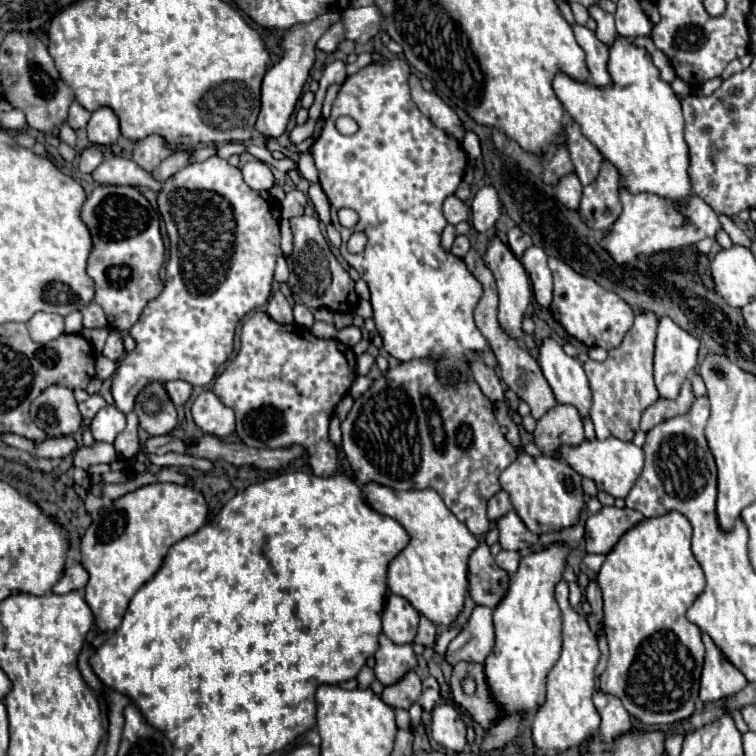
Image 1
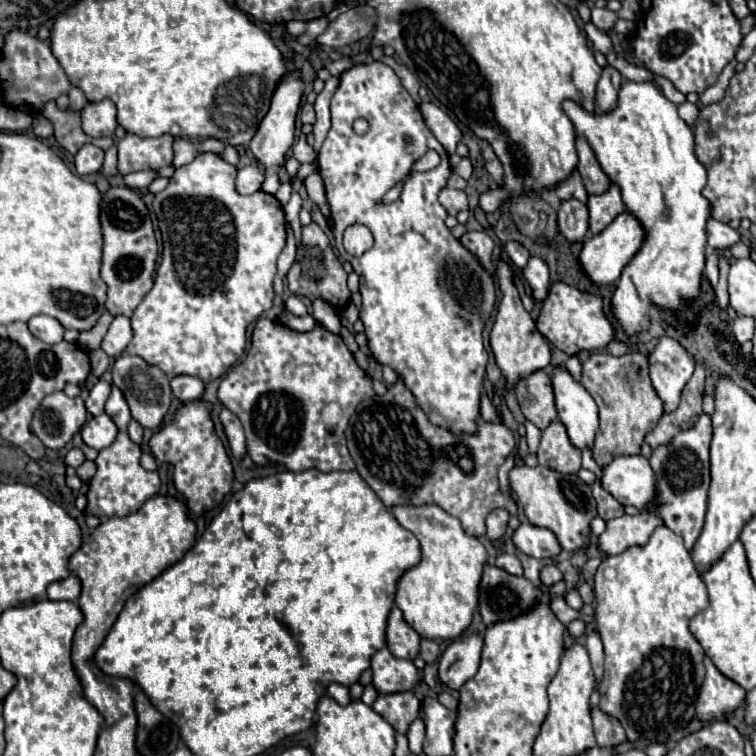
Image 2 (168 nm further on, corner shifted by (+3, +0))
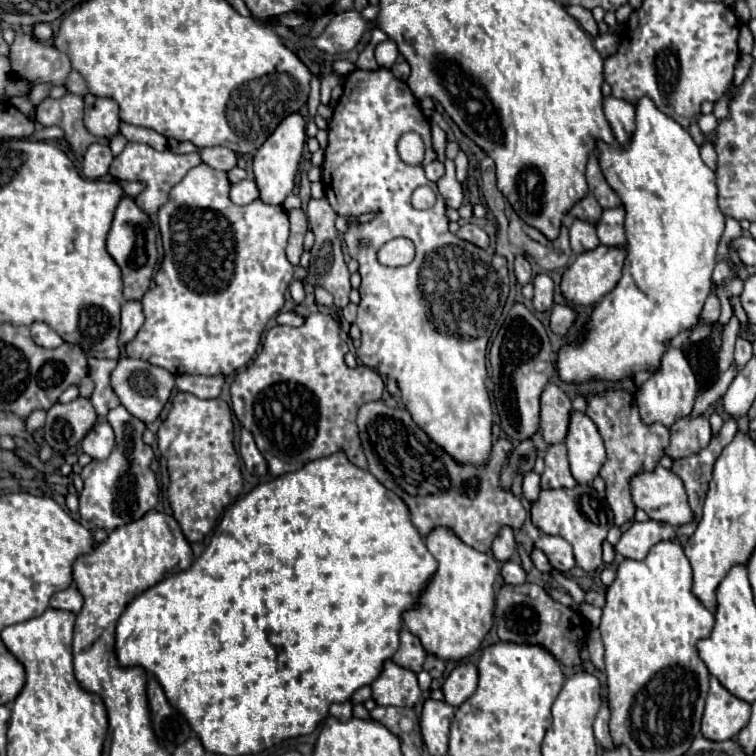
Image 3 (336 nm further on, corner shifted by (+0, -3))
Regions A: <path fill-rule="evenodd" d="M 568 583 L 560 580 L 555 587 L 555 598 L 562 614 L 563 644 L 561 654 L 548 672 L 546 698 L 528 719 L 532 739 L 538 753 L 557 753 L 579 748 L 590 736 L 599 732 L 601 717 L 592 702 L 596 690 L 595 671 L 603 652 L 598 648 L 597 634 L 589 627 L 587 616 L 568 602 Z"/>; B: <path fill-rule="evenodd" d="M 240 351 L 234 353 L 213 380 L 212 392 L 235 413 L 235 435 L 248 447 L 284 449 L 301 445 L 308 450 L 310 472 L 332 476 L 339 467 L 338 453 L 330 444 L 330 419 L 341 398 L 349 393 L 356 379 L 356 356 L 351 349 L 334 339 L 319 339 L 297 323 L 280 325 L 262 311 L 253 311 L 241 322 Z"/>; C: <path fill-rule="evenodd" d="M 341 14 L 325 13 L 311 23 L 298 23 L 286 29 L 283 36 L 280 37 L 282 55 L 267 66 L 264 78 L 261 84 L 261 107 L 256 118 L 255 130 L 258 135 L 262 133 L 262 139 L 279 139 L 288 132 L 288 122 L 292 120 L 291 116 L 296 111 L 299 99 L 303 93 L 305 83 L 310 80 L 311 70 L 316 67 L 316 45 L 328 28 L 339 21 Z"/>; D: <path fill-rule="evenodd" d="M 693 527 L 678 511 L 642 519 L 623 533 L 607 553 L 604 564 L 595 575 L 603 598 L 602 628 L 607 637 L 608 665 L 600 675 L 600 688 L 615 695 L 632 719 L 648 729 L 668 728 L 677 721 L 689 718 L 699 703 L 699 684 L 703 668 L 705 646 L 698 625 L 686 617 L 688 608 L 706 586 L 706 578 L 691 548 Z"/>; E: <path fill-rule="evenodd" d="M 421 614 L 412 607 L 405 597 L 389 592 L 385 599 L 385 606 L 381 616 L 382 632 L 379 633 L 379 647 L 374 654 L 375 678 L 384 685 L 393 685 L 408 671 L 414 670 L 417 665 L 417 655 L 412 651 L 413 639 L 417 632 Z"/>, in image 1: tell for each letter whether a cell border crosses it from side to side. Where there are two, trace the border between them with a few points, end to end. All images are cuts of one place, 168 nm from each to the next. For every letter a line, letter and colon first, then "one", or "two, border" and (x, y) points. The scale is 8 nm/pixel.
A: one
B: one
C: one
D: one
E: two, border (382, 632), (394, 642), (409, 642), (411, 644)

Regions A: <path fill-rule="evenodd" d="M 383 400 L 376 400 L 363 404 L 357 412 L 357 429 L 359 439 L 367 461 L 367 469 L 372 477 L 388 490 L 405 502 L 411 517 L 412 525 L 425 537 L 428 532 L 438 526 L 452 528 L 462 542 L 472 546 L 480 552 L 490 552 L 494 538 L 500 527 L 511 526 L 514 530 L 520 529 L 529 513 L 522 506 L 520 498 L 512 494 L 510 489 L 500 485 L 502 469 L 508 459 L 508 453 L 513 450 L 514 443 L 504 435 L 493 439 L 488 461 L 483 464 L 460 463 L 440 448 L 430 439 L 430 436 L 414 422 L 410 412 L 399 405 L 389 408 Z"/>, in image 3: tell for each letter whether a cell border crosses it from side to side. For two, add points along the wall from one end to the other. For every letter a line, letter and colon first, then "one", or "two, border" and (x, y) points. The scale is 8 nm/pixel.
A: one

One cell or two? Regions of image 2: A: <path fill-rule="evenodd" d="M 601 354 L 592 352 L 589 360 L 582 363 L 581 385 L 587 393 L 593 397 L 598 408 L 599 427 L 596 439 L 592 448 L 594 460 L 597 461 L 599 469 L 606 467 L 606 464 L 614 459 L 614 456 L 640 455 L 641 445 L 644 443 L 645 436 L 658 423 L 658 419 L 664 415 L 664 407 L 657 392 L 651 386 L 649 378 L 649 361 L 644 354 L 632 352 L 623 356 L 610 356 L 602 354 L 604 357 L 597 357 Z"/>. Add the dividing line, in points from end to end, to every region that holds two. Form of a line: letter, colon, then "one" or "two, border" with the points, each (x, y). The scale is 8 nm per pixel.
A: one

